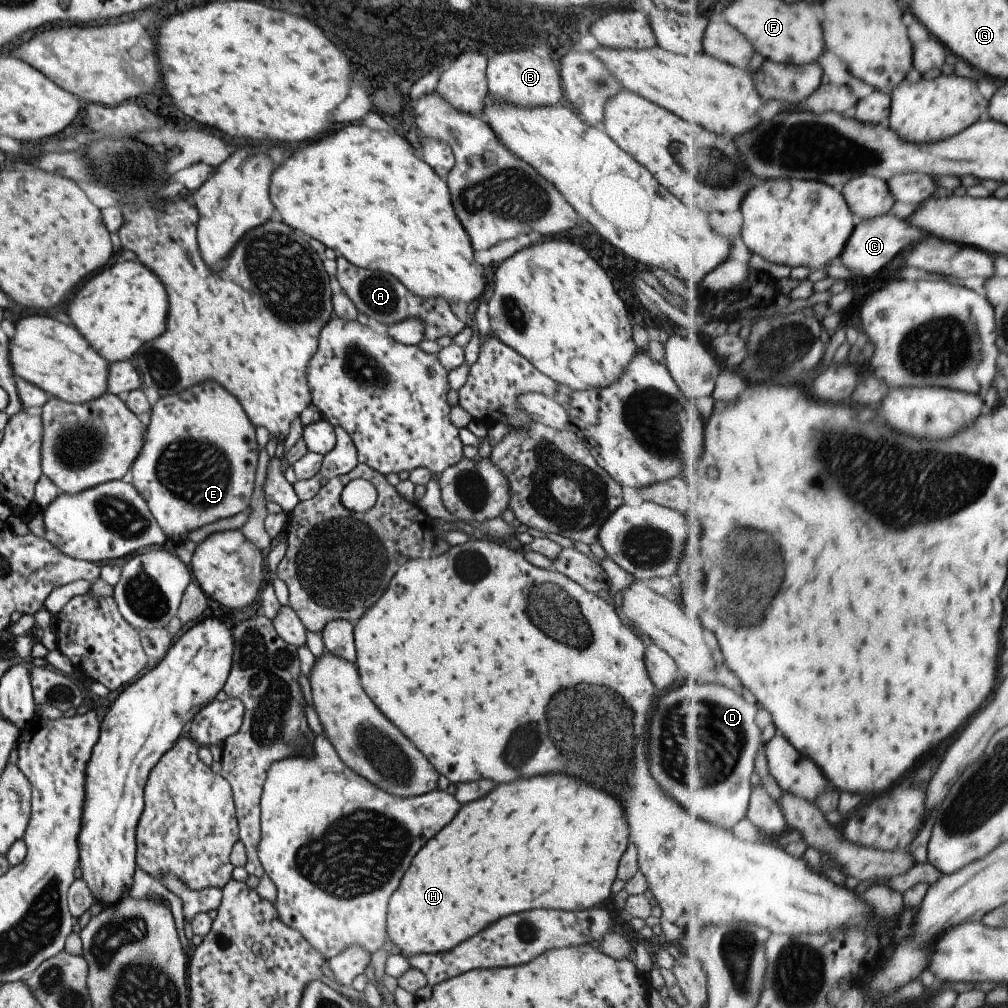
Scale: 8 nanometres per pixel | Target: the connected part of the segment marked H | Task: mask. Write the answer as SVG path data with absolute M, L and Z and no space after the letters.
M545 774L545 776L535 776L535 778L521 778L515 782L495 786L495 790L491 790L487 796L483 796L467 806L461 806L457 810L455 818L443 830L439 830L439 834L435 834L411 860L409 870L405 872L405 876L397 884L395 892L387 900L386 936L394 946L393 952L403 957L417 956L417 954L443 954L477 934L487 924L491 924L497 918L507 916L507 914L533 910L533 908L555 908L561 912L577 912L601 904L603 900L611 896L610 888L616 879L619 858L629 843L627 834L629 834L627 820L623 818L623 808L615 800L615 796L609 796L607 792L603 792L595 786L587 786L585 782L579 782L577 778L571 778L567 774Z

